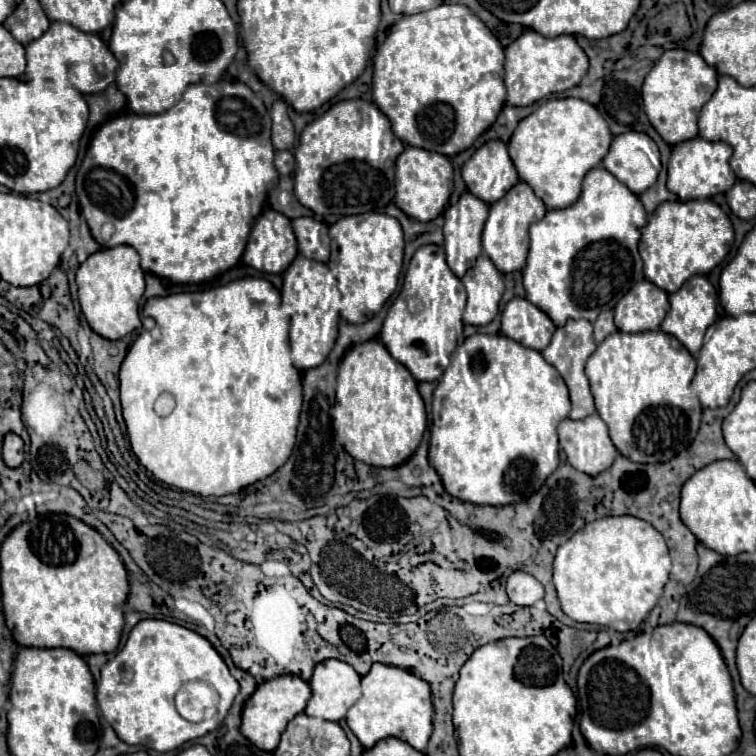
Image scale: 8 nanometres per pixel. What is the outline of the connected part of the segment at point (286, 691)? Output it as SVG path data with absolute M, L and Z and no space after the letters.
M280 675L264 681L246 701L240 725L242 735L246 735L246 739L250 739L258 749L274 751L276 745L280 743L280 735L284 733L288 721L292 721L298 713L306 711L306 703L310 697L312 697L310 685L304 679L298 679L298 675Z

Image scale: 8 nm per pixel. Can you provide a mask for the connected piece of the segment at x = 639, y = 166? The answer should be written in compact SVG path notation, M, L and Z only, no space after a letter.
M628 131L614 137L602 165L638 195L656 183L660 173L660 151L646 133Z

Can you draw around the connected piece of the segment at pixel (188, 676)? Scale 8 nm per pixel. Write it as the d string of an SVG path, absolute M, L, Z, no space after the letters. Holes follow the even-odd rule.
M142 619L132 627L126 645L114 655L114 659L110 659L102 667L102 679L100 679L98 687L96 687L96 701L98 701L102 717L112 725L112 729L116 731L116 735L124 743L144 745L148 749L164 753L164 751L178 749L184 743L214 731L224 721L224 717L226 717L238 689L240 689L240 685L238 685L236 677L230 673L230 669L224 663L222 655L214 649L214 645L206 637L202 637L200 633L196 633L196 631L192 631L188 627L182 627L178 623L170 623L170 621L164 621L164 619ZM194 679L206 681L218 691L220 701L218 701L218 713L214 715L214 719L206 719L202 723L192 723L192 721L186 721L176 711L176 705L174 705L176 691L186 681L194 681Z

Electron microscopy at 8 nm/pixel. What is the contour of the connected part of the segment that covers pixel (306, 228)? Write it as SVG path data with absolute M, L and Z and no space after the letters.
M298 217L292 221L292 227L298 241L298 251L308 259L326 263L330 257L328 225L312 217Z

